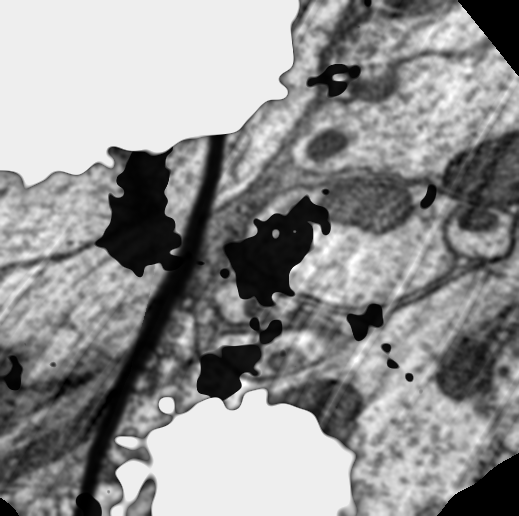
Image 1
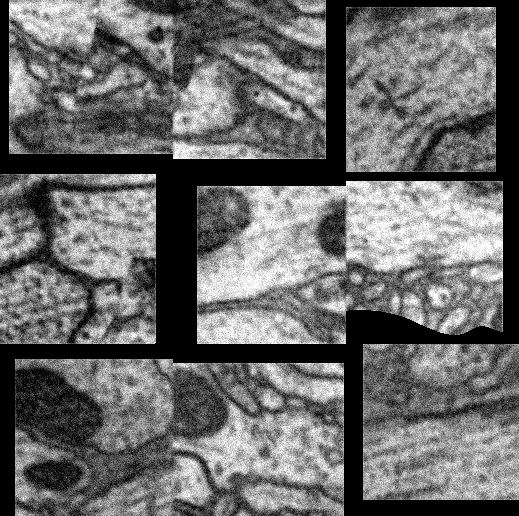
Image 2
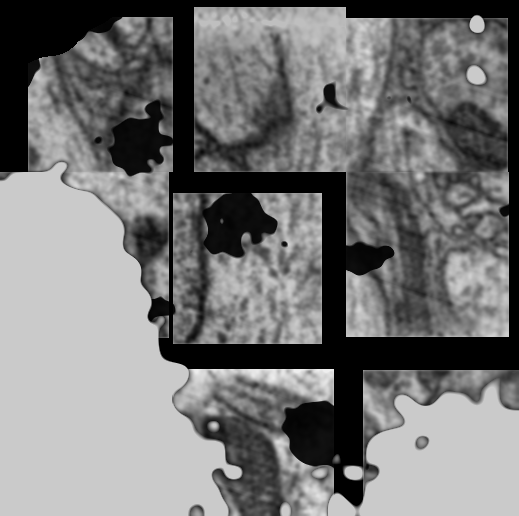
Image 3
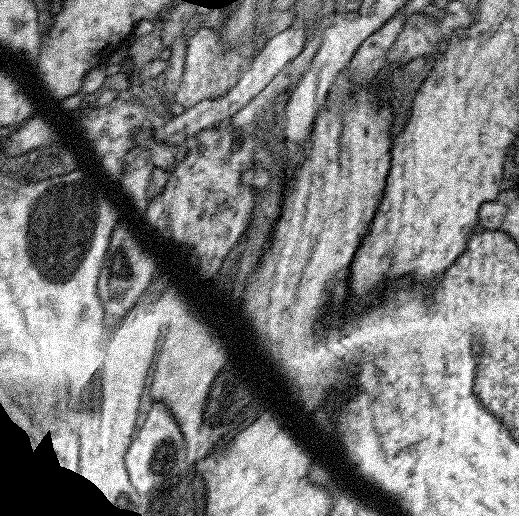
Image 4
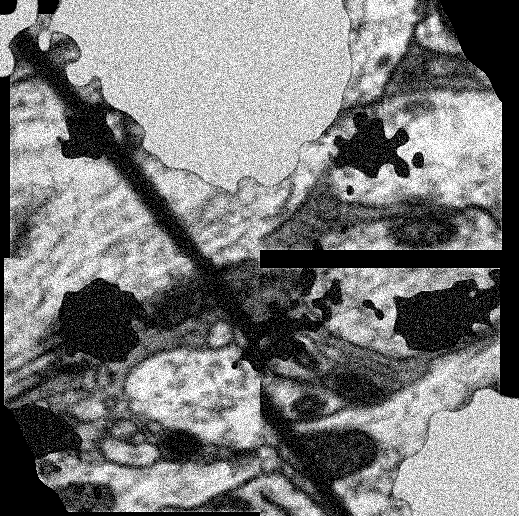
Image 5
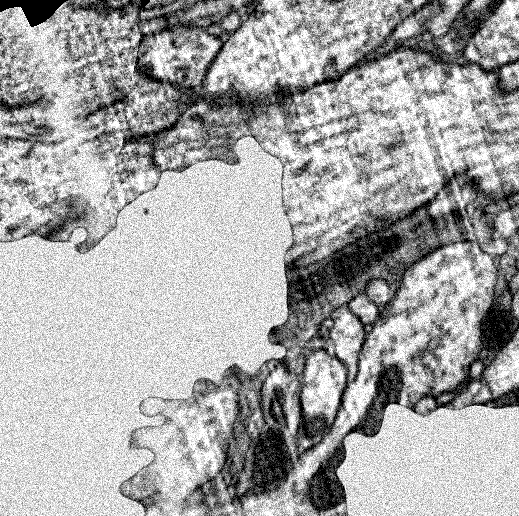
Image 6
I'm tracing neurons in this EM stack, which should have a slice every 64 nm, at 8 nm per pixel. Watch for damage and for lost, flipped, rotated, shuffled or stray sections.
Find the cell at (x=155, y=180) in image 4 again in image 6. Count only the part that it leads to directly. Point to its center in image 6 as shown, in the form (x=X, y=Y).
(x=365, y=310)

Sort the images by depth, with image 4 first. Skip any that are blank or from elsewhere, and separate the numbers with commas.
4, 2, 1, 3, 5, 6

